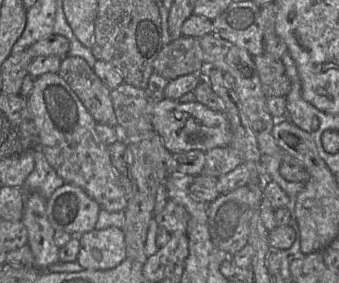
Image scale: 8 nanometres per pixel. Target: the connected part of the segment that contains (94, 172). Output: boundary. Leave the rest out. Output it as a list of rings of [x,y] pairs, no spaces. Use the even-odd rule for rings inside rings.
[[[58,73],[36,78],[27,97],[39,136],[39,149],[66,183],[82,188],[108,212],[124,211],[128,199],[110,159],[108,146],[96,132],[96,121]]]

